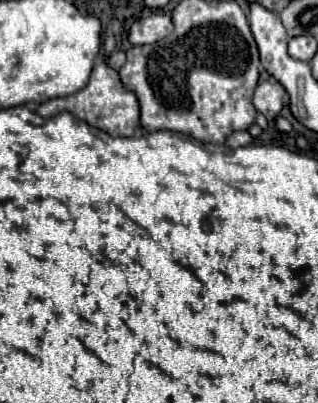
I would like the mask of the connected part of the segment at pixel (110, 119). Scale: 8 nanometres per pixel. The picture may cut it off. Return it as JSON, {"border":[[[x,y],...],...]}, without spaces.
{"border":[[[97,63],[91,71],[91,79],[89,83],[77,91],[75,95],[69,97],[57,97],[57,99],[49,99],[43,105],[39,105],[37,113],[41,117],[53,117],[61,111],[69,111],[73,115],[77,115],[79,119],[87,121],[89,125],[115,135],[115,137],[131,137],[135,133],[135,127],[139,125],[139,101],[135,97],[135,93],[131,89],[125,89],[125,85],[119,79],[119,71],[109,67],[107,63]]]}

